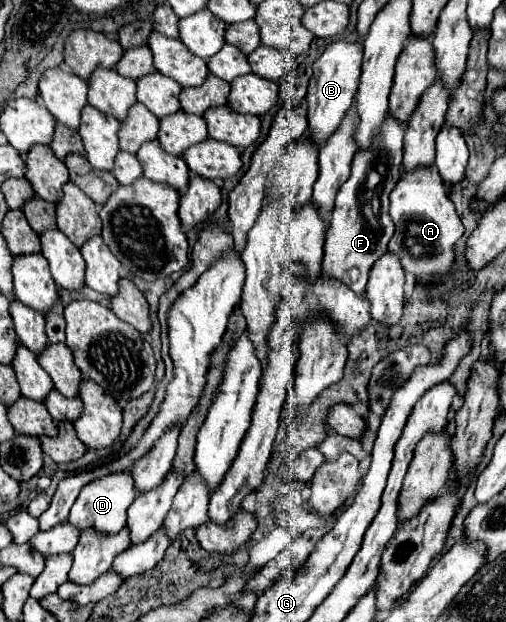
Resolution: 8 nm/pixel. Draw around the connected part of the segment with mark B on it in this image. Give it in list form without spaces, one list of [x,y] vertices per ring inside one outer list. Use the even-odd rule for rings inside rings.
[[[333,41],[325,47],[321,57],[313,63],[313,77],[307,89],[309,103],[309,125],[315,143],[323,143],[341,123],[345,111],[353,105],[353,97],[357,93],[359,77],[361,77],[361,59],[363,59],[363,41]]]

